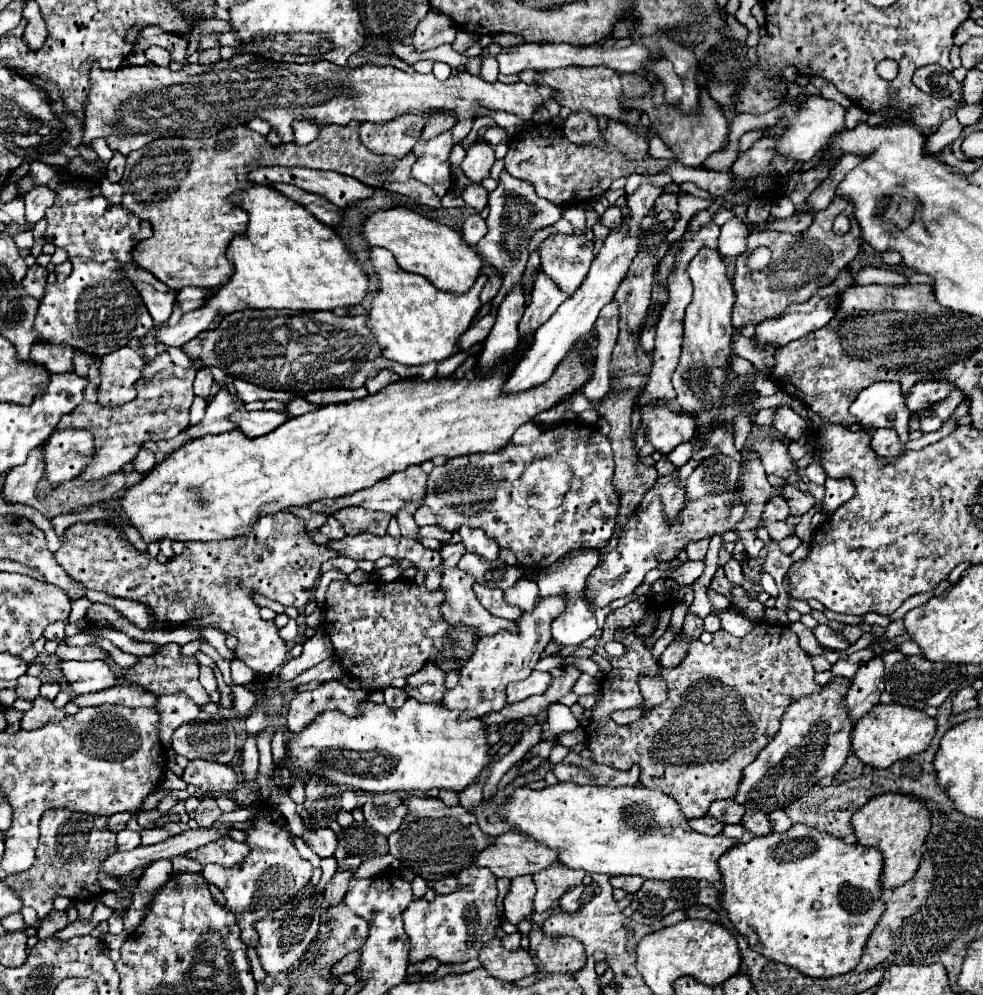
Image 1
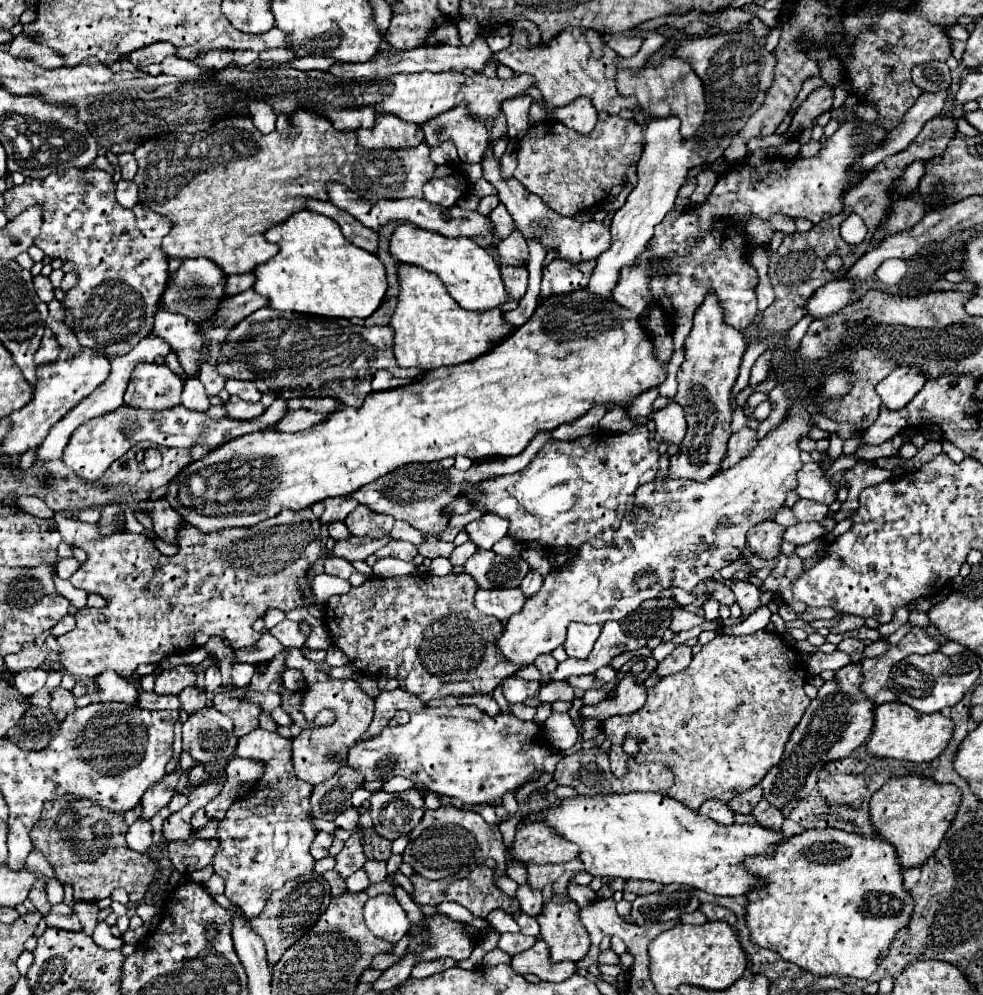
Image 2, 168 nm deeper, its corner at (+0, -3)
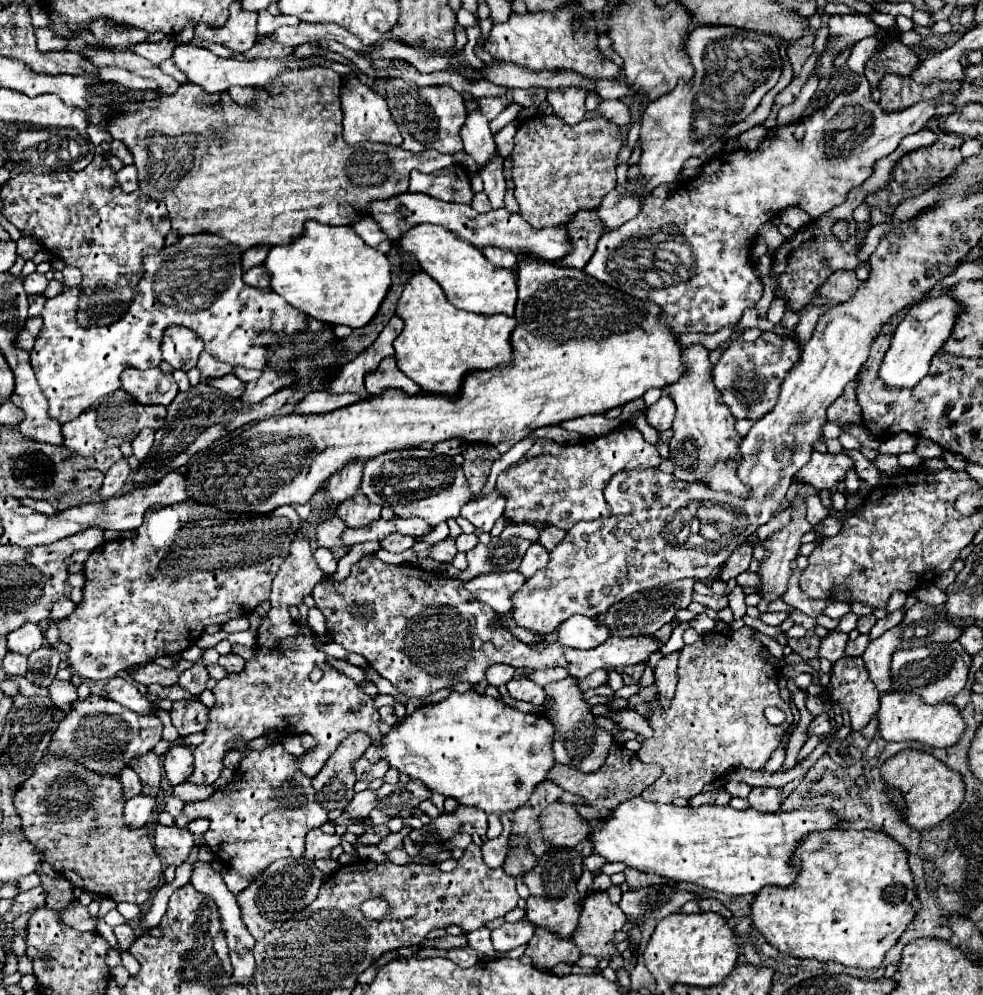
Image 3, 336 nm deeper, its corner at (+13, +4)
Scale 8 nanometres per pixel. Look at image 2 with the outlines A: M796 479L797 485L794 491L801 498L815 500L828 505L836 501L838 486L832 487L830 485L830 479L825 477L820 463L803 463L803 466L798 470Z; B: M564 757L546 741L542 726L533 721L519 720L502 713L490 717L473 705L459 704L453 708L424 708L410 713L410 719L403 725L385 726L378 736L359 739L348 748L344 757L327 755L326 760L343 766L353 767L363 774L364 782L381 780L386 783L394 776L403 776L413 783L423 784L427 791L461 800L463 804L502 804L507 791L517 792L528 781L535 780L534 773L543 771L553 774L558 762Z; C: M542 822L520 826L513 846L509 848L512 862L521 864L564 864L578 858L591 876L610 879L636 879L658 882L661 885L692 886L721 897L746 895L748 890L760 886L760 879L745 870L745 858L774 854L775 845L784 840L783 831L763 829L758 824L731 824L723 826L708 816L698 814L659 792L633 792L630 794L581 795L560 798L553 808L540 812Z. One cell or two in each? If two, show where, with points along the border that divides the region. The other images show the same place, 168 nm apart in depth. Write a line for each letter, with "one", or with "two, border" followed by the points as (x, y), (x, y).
A: one
B: one
C: two, border (542, 822), (555, 833), (575, 844), (578, 847), (578, 857)

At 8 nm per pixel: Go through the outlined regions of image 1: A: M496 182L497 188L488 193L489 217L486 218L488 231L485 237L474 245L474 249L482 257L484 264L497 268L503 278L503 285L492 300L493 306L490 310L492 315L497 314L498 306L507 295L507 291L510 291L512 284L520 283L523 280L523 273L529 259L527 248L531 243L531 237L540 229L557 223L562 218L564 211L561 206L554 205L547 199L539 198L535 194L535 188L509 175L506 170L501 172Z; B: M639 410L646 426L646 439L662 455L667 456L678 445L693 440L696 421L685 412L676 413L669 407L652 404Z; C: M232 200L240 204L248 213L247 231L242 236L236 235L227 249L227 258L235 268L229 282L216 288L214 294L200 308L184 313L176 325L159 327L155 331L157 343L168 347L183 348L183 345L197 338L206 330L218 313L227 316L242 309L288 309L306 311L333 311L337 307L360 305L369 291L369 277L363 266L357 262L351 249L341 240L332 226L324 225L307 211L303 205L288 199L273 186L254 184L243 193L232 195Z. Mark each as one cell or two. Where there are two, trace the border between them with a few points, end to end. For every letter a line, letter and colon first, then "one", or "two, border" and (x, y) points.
A: one
B: one
C: one

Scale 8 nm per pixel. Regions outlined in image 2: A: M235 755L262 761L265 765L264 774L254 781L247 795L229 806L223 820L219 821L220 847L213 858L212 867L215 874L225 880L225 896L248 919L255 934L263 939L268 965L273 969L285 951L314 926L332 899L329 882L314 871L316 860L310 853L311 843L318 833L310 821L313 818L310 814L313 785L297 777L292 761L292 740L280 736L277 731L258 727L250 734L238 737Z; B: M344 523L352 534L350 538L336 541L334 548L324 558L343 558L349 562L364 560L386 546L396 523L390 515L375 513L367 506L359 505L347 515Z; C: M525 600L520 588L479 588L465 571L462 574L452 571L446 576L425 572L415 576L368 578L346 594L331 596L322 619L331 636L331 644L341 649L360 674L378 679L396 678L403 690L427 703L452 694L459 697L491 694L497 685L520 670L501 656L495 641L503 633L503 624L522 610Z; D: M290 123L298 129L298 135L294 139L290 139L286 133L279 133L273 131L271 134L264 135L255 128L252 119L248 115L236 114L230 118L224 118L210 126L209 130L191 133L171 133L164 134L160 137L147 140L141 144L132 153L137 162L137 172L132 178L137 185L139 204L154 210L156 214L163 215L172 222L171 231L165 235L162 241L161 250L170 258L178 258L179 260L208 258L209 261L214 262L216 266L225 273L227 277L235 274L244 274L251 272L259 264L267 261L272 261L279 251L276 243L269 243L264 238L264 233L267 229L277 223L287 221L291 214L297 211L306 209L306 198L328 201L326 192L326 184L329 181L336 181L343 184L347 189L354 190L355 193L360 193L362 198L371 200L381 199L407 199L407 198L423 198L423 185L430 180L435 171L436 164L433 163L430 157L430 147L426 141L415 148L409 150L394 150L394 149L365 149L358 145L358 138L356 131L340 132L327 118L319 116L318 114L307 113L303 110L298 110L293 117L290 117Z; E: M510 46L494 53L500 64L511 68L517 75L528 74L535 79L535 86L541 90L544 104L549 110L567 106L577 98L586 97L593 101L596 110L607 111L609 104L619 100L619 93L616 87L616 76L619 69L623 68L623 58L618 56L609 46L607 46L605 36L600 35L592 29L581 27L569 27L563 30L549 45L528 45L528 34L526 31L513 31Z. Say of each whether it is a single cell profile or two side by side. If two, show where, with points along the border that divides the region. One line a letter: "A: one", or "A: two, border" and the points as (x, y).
A: two, border (313, 871), (287, 881), (266, 900), (262, 911), (249, 922)
B: two, border (352, 535), (374, 538), (388, 535)
C: two, border (479, 588), (473, 597), (474, 605), (483, 613), (496, 617), (503, 623)
D: one
E: one

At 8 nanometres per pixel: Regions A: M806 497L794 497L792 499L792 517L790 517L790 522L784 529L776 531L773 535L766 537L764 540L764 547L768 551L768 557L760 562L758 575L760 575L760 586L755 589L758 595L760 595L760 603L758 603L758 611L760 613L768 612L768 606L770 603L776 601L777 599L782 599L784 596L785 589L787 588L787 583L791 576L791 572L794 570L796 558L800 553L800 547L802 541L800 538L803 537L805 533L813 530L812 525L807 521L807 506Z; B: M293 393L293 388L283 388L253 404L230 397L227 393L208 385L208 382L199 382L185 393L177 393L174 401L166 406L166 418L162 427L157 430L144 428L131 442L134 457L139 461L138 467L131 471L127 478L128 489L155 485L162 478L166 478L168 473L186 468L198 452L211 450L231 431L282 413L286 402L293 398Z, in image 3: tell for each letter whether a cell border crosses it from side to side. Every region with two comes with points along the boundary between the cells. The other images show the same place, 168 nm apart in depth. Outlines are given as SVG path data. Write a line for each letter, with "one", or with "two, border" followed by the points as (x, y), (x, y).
A: one
B: two, border (156, 430), (148, 453), (139, 460)

